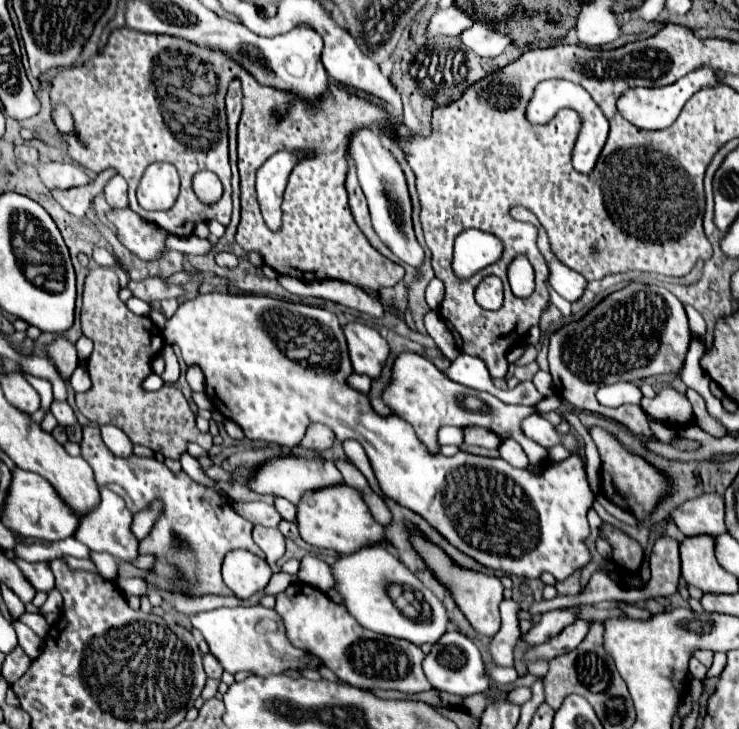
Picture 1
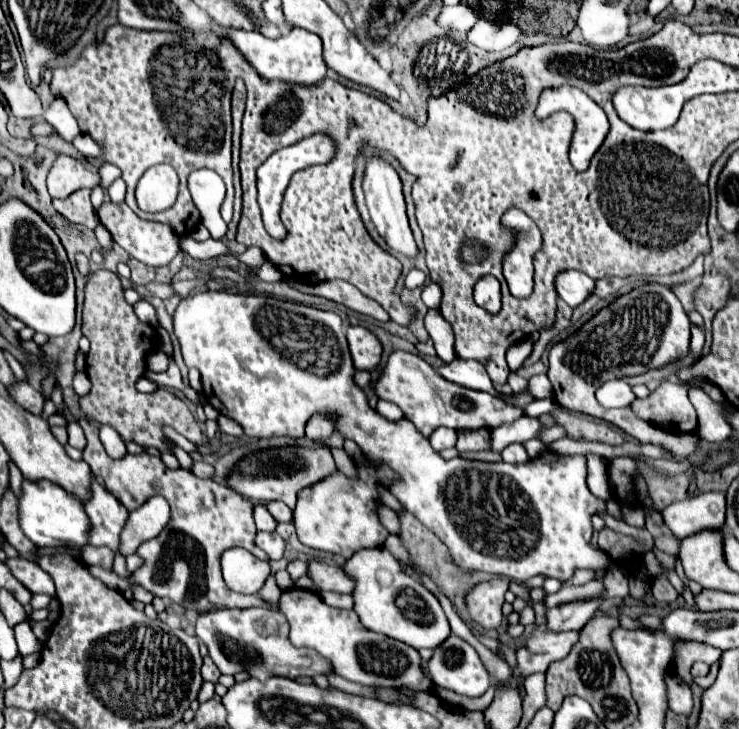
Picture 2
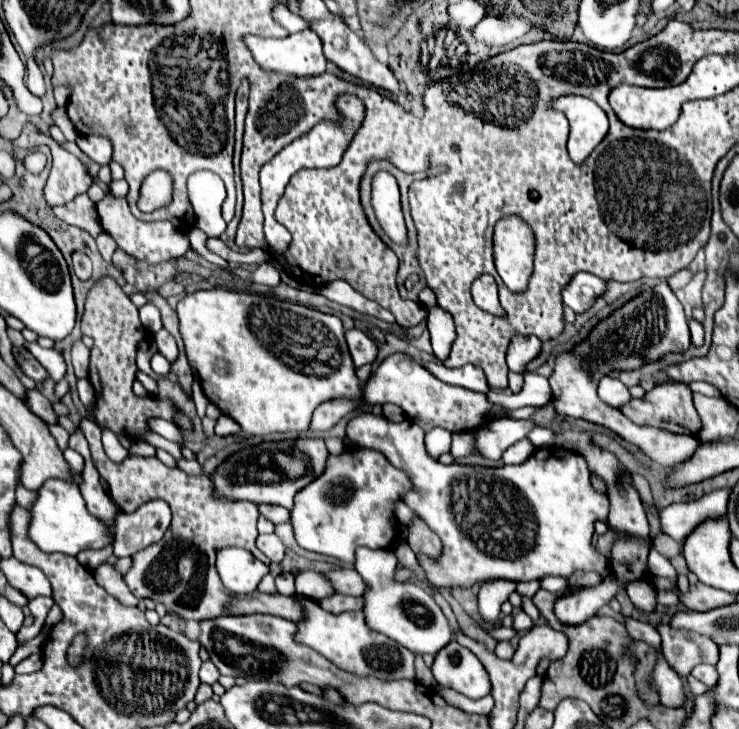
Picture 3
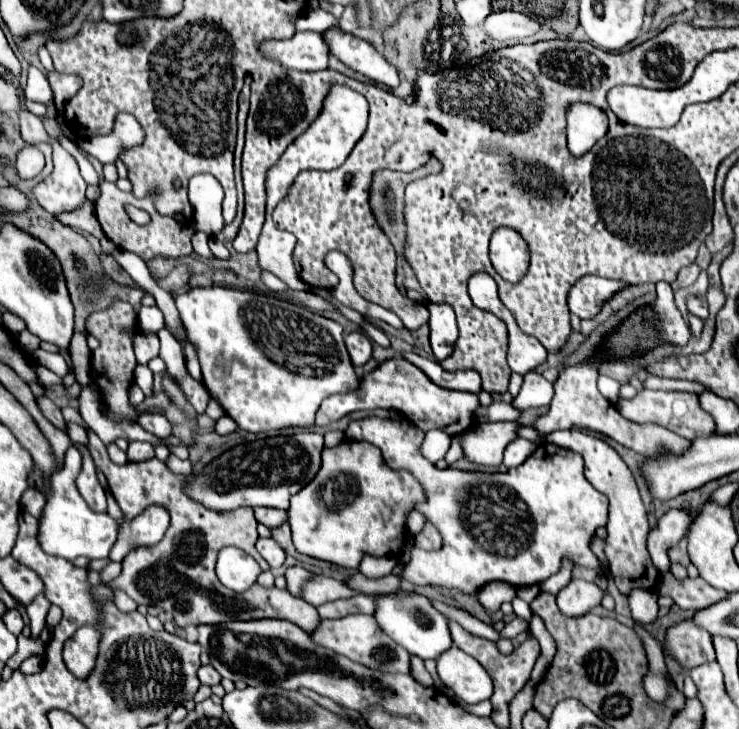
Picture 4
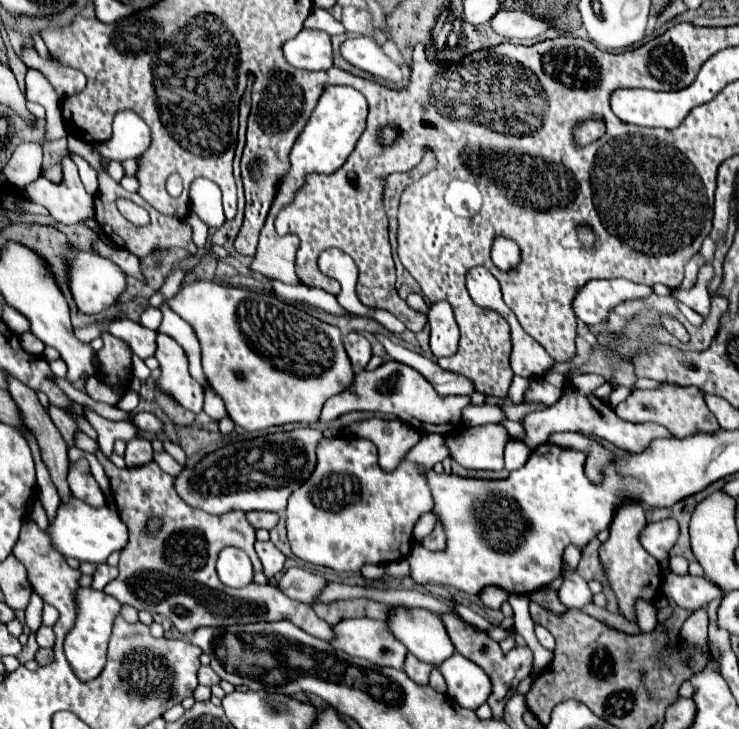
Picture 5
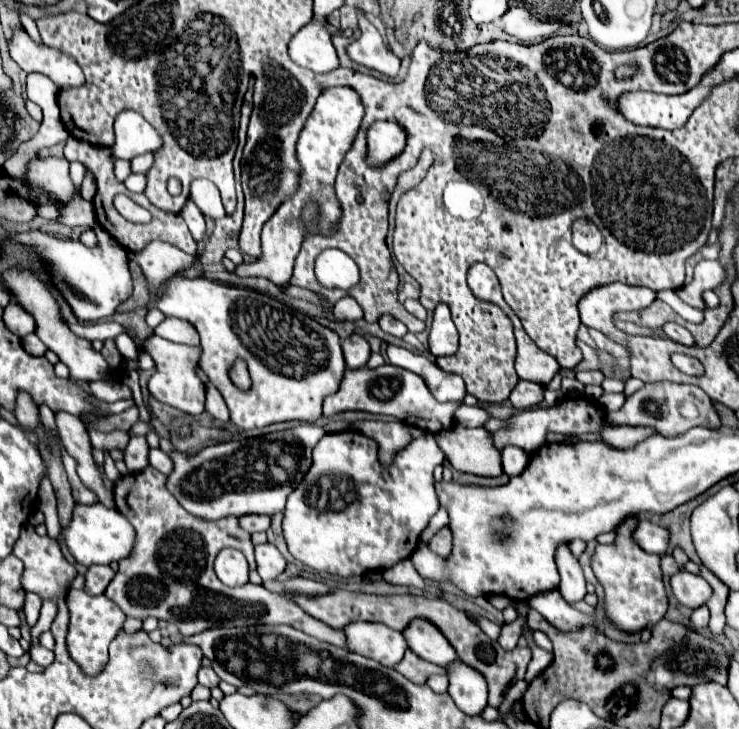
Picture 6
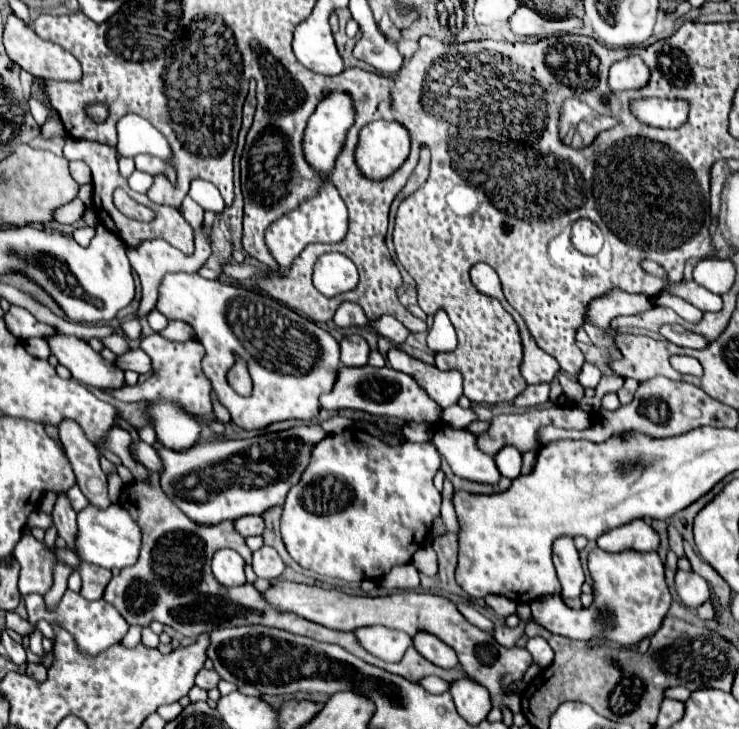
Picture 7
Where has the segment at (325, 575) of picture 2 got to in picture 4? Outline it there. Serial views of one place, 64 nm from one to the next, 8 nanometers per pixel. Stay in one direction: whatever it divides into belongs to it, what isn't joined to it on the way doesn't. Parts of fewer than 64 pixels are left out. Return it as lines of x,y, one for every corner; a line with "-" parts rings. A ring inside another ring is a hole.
376,416
352,420
346,438
378,446
390,468
408,470
420,482
426,498
416,504
416,510
436,526
444,540
442,550
430,555
413,547
410,564
400,574
390,574
380,580
368,580
360,572
348,576
348,588
370,596
398,590
400,582
408,580
412,584
430,584
474,594
494,580
514,586
544,582
548,576
560,572
564,560
578,562
578,566
602,574
602,562
592,554
590,540
596,528
608,520
608,498
586,480
580,454
542,442
518,468
488,474
436,468
420,454
424,432
408,424
408,420
394,422

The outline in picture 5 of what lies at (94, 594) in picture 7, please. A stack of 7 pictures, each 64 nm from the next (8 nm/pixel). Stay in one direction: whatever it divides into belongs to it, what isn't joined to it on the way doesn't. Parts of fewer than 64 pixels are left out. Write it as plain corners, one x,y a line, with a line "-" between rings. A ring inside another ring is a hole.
100,564
98,570
94,572
94,582
92,588
102,590
110,580
114,580
118,576
118,568
116,566
108,566
108,564

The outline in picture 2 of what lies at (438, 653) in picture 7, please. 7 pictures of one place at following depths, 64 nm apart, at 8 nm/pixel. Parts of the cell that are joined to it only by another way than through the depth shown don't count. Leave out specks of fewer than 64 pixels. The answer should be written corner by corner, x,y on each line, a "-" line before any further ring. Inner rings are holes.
368,548
368,550
360,550
356,552
350,560
346,560
346,564
342,566
342,570
348,574
348,578
354,582
352,588
352,598
354,598
354,612
360,616
360,622
372,630
372,632
380,632
386,634
390,638
396,638
404,644
410,644
412,648
420,650
420,648
436,648
436,644
442,644
448,636
450,636
450,624
444,616
444,610
438,602
438,598
420,582
416,582
406,570
404,566
386,550
386,548
-
406,586
414,588
420,598
424,598
426,606
430,608
430,616
424,618
424,622
416,622
406,618
400,608
394,604
396,594
400,590
404,590

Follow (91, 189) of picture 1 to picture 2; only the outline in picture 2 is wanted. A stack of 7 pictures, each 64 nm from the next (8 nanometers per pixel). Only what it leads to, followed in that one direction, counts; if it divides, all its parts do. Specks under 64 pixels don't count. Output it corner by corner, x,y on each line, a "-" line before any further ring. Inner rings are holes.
106,163
99,169
101,175
100,187
107,189
114,180
121,177
121,171
113,164
-
82,188
72,192
66,198
54,198
53,206
56,210
60,210
60,214
73,224
80,224
94,230
97,226
97,221
92,212
92,204
90,200
92,190
90,188

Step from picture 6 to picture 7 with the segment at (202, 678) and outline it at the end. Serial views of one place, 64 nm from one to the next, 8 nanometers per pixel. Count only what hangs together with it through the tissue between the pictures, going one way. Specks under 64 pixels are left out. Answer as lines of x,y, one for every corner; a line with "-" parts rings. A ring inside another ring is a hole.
202,668
202,670
198,672
198,676
196,676
196,686
204,688
204,690
212,690
212,688
216,688
218,682
220,682
220,676
218,676
214,670
206,670
206,668

